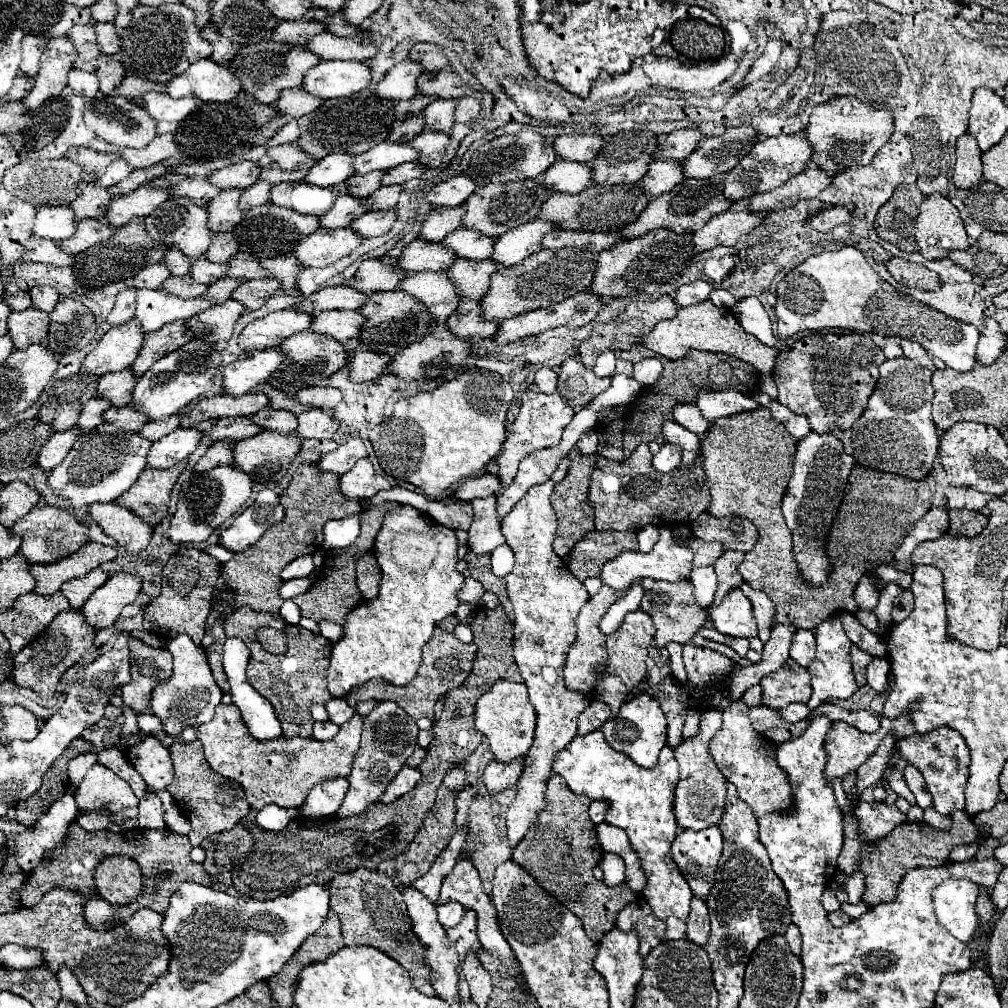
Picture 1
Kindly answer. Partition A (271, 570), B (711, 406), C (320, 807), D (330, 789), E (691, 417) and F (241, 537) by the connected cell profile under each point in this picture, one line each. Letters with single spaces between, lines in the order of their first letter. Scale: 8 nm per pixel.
A
B
C D
E
F

